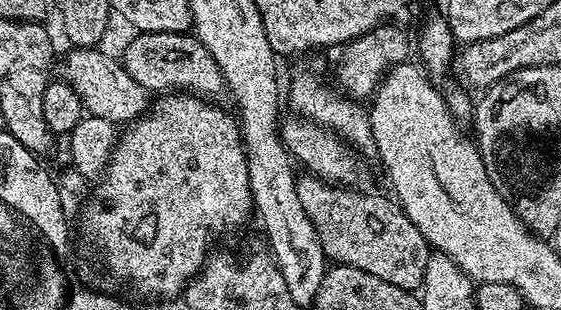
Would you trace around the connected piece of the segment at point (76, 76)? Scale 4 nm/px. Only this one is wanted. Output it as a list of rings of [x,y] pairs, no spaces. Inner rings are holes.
[[[72,48],[62,65],[62,80],[78,93],[84,110],[116,125],[134,122],[149,107],[149,93],[129,76],[120,60],[106,57],[98,48]]]

